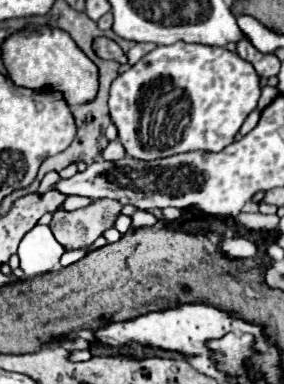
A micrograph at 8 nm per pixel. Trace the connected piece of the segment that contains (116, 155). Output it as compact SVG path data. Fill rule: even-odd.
M116 140L116 142L110 142L102 156L104 156L104 160L120 160L120 158L126 156L126 154L124 154L124 146L120 146L118 140Z

